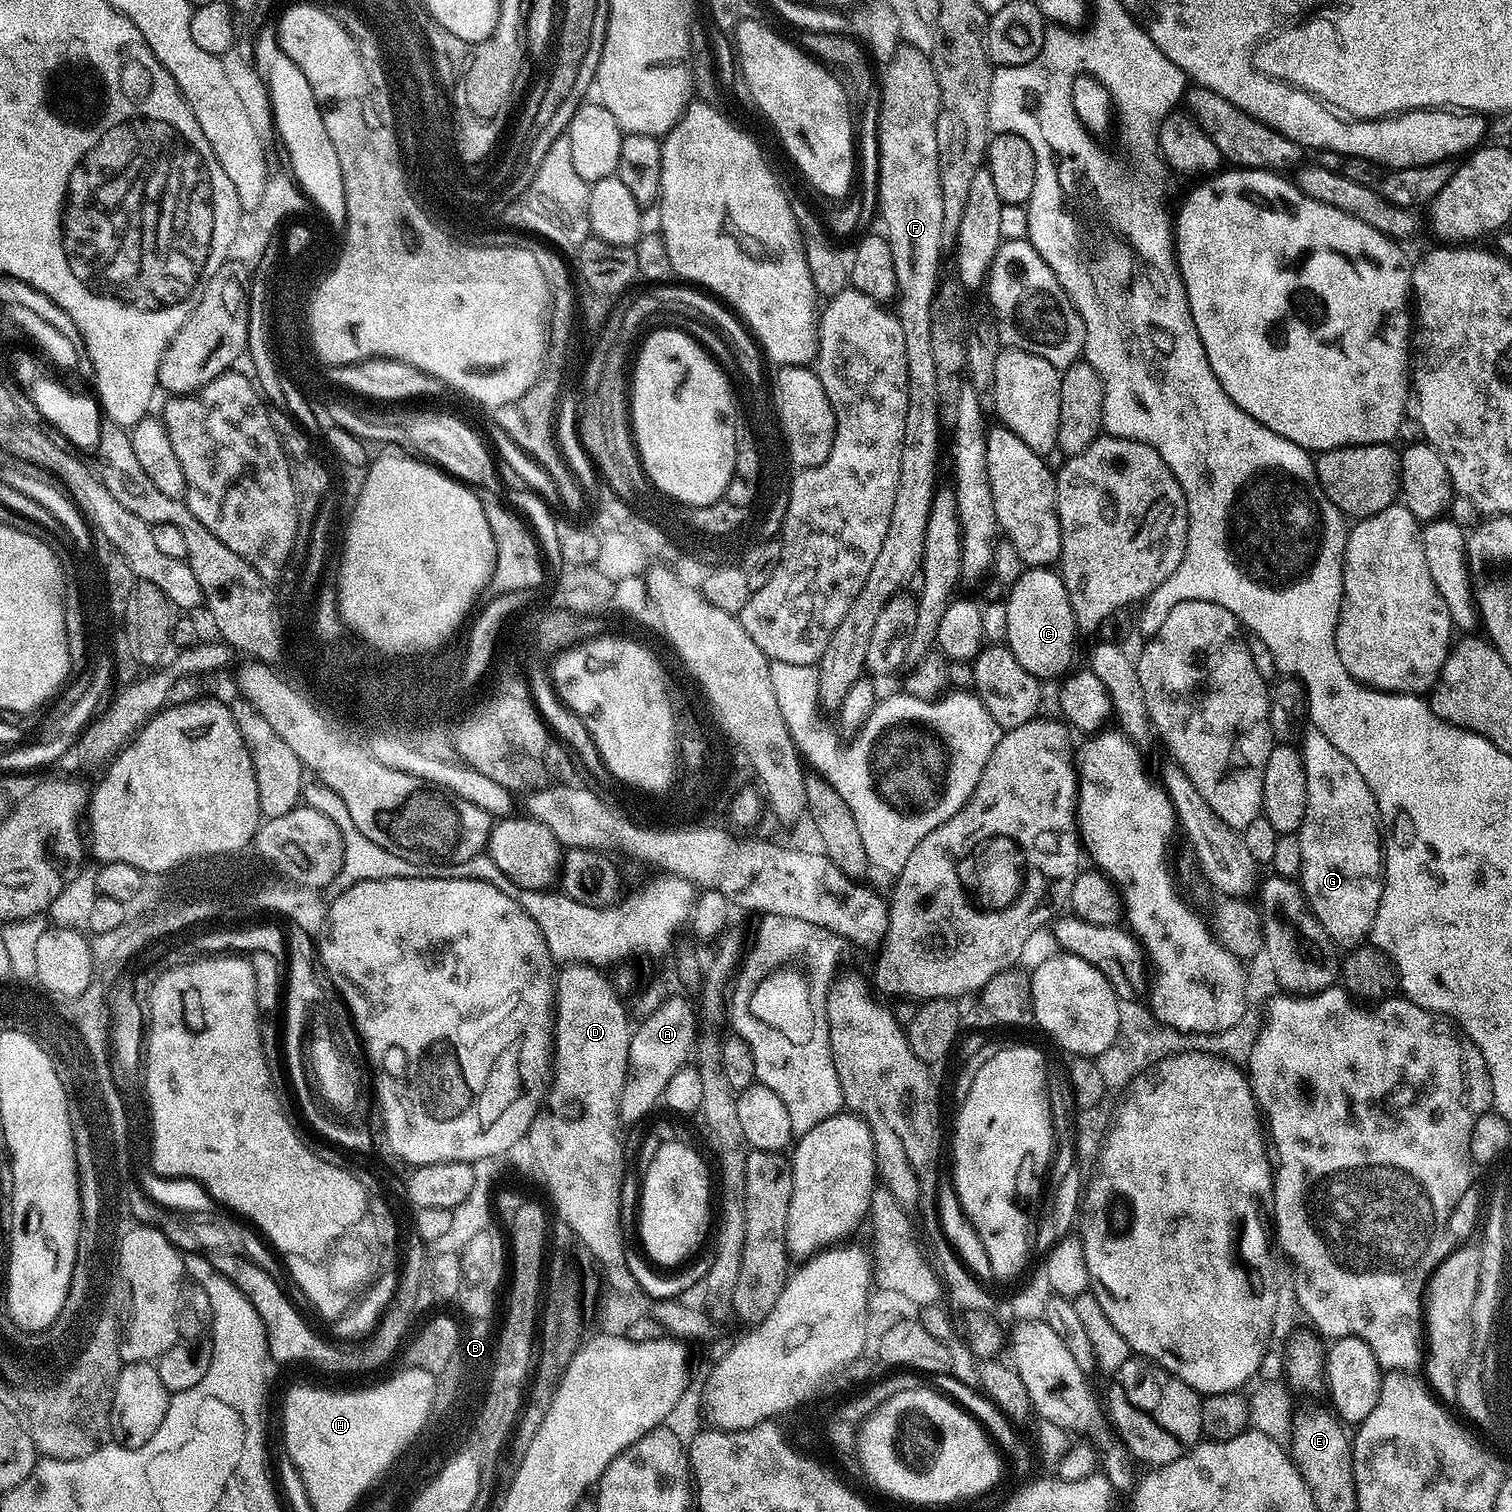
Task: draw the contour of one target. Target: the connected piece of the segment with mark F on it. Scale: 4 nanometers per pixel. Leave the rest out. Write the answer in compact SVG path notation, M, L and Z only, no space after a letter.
M904 46L897 47L892 59L888 61L886 67L883 69L884 81L878 85L880 93L880 121L878 122L878 150L880 151L880 175L878 177L878 216L884 219L884 224L888 227L886 231L886 239L890 246L890 254L894 254L894 276L896 278L896 291L898 293L894 301L895 315L900 317L900 325L902 326L902 338L906 338L906 366L908 367L908 401L906 402L906 434L902 434L902 466L898 470L898 494L894 494L894 510L890 514L890 527L886 529L886 539L882 541L882 551L879 552L877 560L874 561L874 566L870 570L870 574L866 577L866 586L862 586L862 590L858 590L858 598L854 598L854 602L850 602L850 610L846 610L846 618L842 618L842 622L838 622L838 630L834 630L834 634L830 638L830 642L826 646L826 650L822 654L822 658L818 662L818 694L820 695L821 709L839 710L842 702L849 699L853 695L852 687L860 680L860 675L865 675L866 669L864 663L866 662L866 646L870 646L870 634L873 633L874 622L878 619L878 614L882 613L883 607L893 598L893 596L903 593L907 584L917 579L920 571L920 563L922 562L922 554L926 546L926 522L930 518L930 506L934 502L934 494L938 489L938 465L942 460L940 454L940 437L942 431L939 426L939 406L938 406L938 392L937 383L935 382L935 368L934 355L931 349L931 304L935 298L938 285L936 285L936 278L940 272L940 251L942 251L942 186L940 185L940 171L938 170L938 138L936 137L936 123L938 122L938 114L940 113L940 91L938 90L938 78L934 74L934 66L930 59L929 53L924 52L920 48L904 48Z

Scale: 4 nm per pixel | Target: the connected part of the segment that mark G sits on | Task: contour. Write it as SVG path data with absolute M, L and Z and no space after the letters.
M1309 727L1307 731L1304 744L1299 745L1306 770L1306 814L1298 833L1302 846L1302 870L1298 880L1308 900L1308 908L1333 945L1360 946L1369 939L1384 889L1384 845L1380 811L1358 766L1354 766L1354 762L1350 762L1350 758L1346 758L1346 754L1342 754L1342 750L1338 750L1338 746L1334 746L1334 742L1326 738L1326 734L1314 727Z

